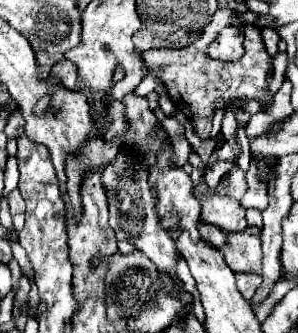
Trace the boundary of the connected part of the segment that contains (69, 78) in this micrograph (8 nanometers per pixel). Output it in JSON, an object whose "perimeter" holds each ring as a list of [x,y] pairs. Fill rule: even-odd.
{"perimeter":[[[61,59],[53,69],[51,69],[51,75],[57,77],[67,89],[75,89],[75,83],[77,83],[77,67],[73,63],[69,63],[69,59]]]}

